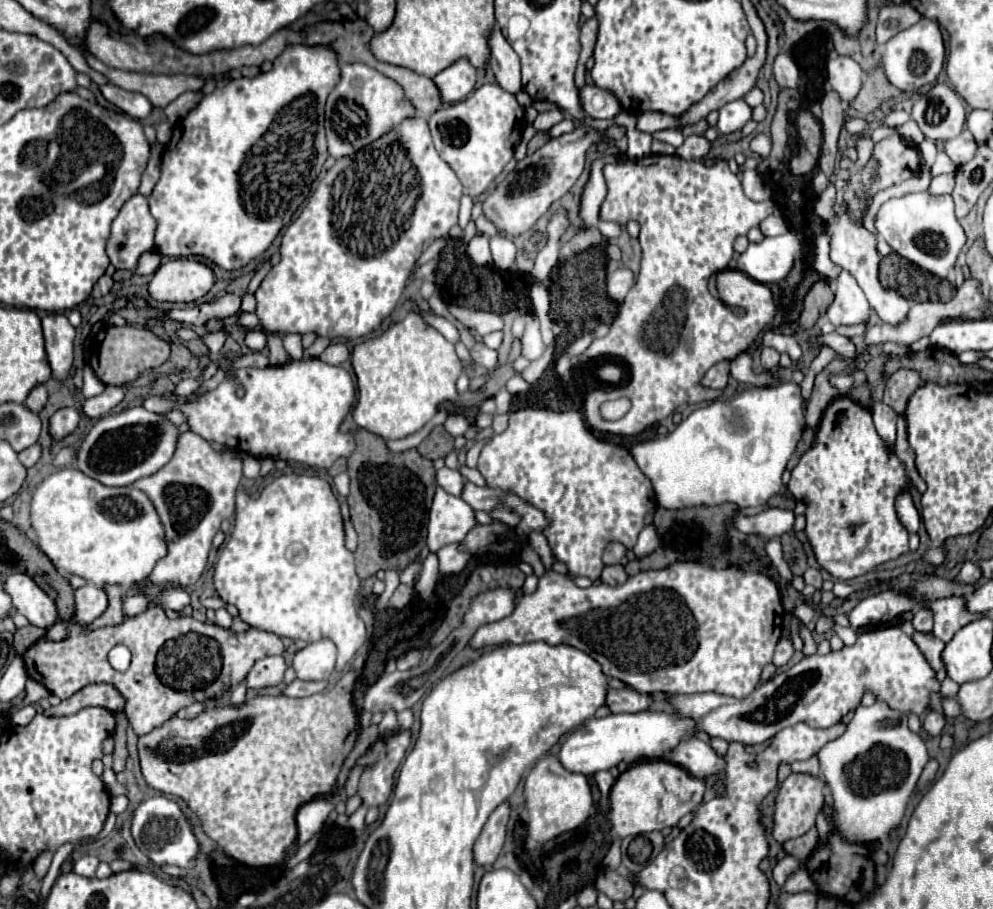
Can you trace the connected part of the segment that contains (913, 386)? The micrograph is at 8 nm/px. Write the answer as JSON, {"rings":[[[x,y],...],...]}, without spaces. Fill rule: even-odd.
{"rings":[[[901,368],[887,380],[883,402],[899,414],[899,396],[909,396],[923,384],[925,384],[925,380],[919,376],[919,372]]]}

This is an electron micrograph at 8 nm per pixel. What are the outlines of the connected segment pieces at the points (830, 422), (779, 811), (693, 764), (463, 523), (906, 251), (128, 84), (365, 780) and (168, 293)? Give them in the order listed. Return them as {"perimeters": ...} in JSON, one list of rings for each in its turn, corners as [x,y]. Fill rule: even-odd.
{"perimeters":[[[[841,396],[823,414],[813,448],[803,454],[789,480],[789,494],[795,500],[807,502],[807,536],[815,550],[817,562],[835,578],[851,580],[865,572],[871,572],[879,564],[893,560],[909,550],[909,532],[899,522],[893,500],[901,488],[907,484],[907,474],[903,464],[895,454],[887,454],[881,438],[875,432],[871,412],[861,408],[853,400]]],[[[791,774],[781,784],[781,790],[775,802],[775,826],[773,826],[773,836],[777,842],[803,836],[815,824],[815,818],[823,806],[823,786],[825,782],[821,778],[811,778],[809,774]]],[[[683,738],[669,752],[669,760],[687,768],[697,778],[709,778],[715,772],[725,774],[725,760],[715,756],[711,746],[699,738]]],[[[437,488],[429,516],[427,546],[431,552],[437,552],[445,544],[461,542],[477,524],[475,510],[463,498]]],[[[919,192],[893,198],[879,208],[875,228],[899,256],[911,260],[915,266],[939,276],[941,280],[945,280],[949,270],[955,268],[957,256],[967,242],[965,230],[955,218],[951,194],[931,196],[927,192]]],[[[85,54],[85,58],[89,66],[105,74],[115,86],[145,94],[149,102],[157,108],[165,108],[169,102],[173,102],[179,94],[187,90],[201,90],[203,84],[207,82],[205,78],[199,78],[199,76],[179,76],[179,74],[165,76],[165,74],[137,74],[137,72],[113,70],[89,54]]],[[[401,730],[393,736],[381,738],[359,760],[359,764],[373,764],[373,766],[369,772],[361,776],[359,796],[363,798],[363,806],[351,816],[353,830],[365,828],[365,814],[369,806],[379,806],[389,798],[393,788],[393,772],[397,770],[401,758],[405,756],[409,742],[411,742],[411,732]]],[[[175,258],[157,268],[149,294],[159,302],[195,302],[215,284],[215,272],[195,258]]]]}

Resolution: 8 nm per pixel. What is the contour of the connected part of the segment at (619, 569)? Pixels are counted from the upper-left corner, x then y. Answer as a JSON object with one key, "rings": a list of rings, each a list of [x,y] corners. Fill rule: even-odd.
{"rings":[[[605,566],[603,572],[601,572],[601,582],[605,584],[623,584],[627,580],[627,574],[623,570],[623,566]]]}

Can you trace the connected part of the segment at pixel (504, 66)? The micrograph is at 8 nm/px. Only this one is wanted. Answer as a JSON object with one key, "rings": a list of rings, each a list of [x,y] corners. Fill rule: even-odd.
{"rings":[[[499,28],[493,30],[493,34],[491,34],[491,38],[489,38],[489,46],[491,46],[489,68],[493,70],[499,86],[505,88],[505,90],[511,92],[511,94],[517,94],[519,90],[523,90],[519,56],[517,56],[517,52],[511,48],[509,40],[499,32]]]}

